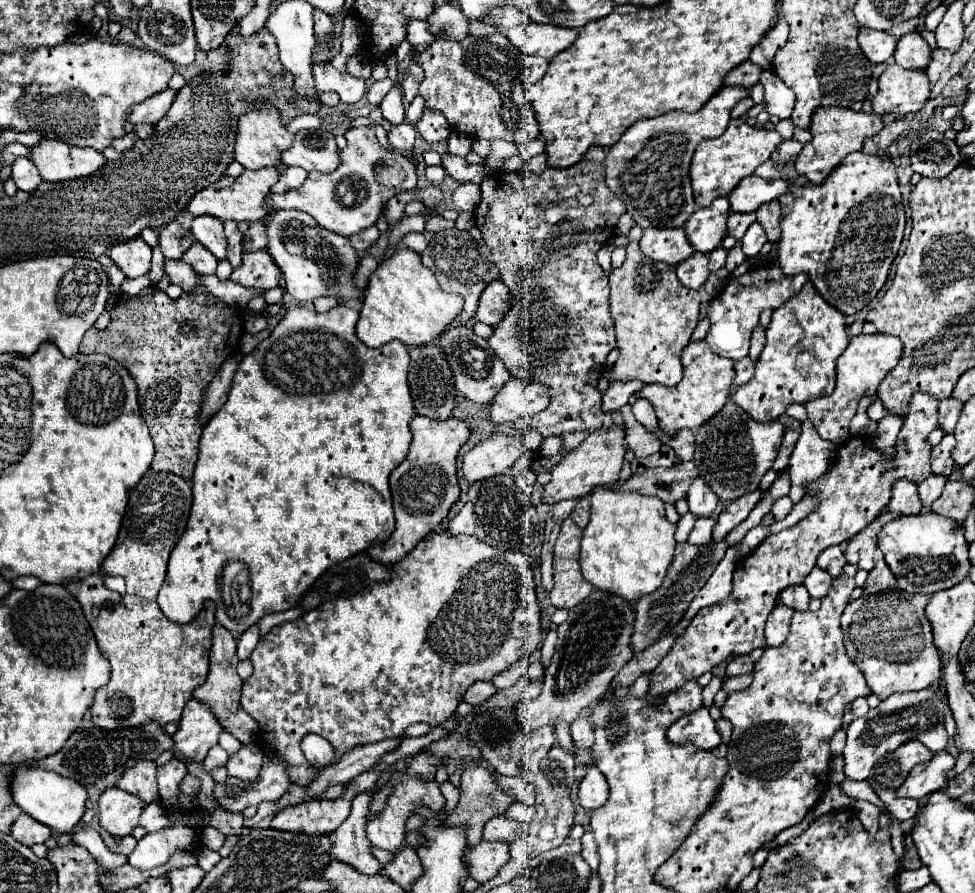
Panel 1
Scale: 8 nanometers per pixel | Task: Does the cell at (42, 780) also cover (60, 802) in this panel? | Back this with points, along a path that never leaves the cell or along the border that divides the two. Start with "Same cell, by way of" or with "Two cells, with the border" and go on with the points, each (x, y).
Same cell, by way of (52, 789)

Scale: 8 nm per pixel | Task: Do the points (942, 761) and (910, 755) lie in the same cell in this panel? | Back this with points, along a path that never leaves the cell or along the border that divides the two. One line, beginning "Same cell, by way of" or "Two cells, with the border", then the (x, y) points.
Two cells, with the border (896, 789), (903, 784), (909, 772), (916, 765), (928, 762), (934, 753)

